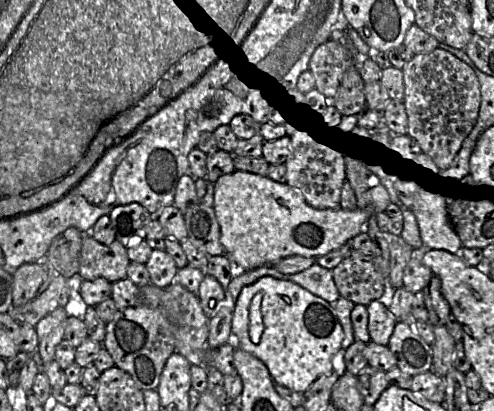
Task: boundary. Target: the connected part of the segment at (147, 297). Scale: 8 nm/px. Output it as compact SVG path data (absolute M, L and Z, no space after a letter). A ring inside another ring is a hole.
M126 277L112 283L111 298L118 309L147 306L161 311L171 326L176 351L182 354L191 365L207 369L210 318L205 315L198 296L176 282L166 287L158 287L150 282L144 286L137 286Z

